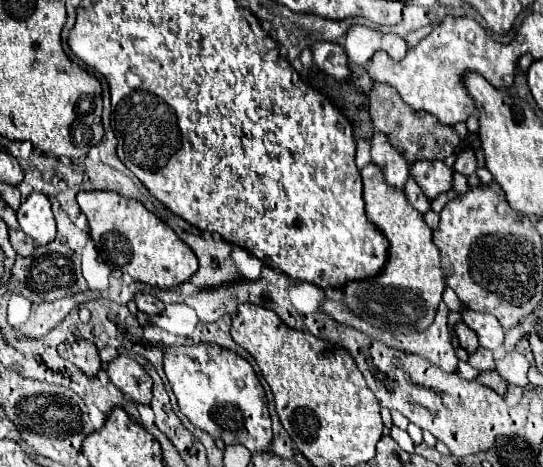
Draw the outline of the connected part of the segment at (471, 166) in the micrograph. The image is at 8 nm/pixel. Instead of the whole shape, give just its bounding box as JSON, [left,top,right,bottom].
[453,149,477,175]

